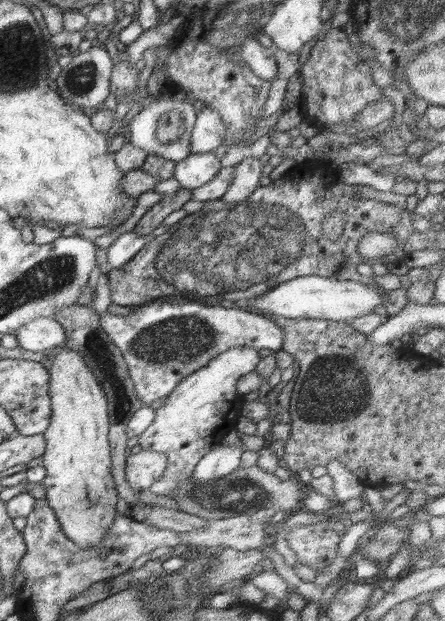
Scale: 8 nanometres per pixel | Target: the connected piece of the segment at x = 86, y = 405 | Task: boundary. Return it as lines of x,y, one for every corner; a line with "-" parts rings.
66,345
60,346
58,353
50,357
46,366
50,373
51,422
43,433
45,453
42,455
47,475
41,482
46,490
45,501
56,515
62,532
67,539
74,541
82,550
97,547
108,532
117,515
119,496
111,475
111,447
109,444
108,400
100,384
94,376
92,368
88,368
84,356

